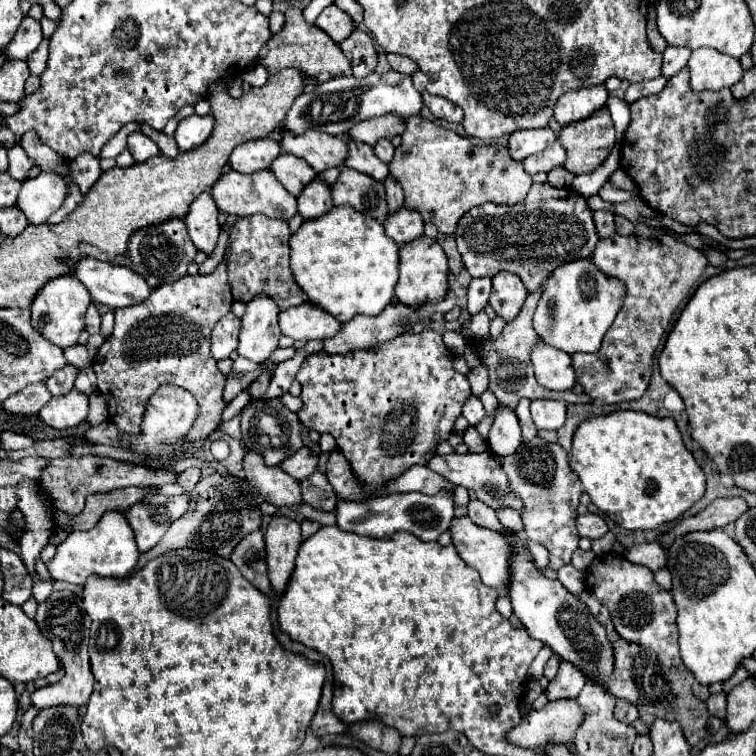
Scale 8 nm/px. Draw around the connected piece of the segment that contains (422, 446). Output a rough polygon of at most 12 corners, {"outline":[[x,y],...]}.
{"outline":[[443,335],[313,353],[299,421],[367,493],[427,465],[467,377]]}

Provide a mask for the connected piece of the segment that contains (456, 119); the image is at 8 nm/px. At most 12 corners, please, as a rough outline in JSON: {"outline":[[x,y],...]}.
{"outline":[[423,91],[423,103],[437,119],[461,123],[463,111],[443,97]]}

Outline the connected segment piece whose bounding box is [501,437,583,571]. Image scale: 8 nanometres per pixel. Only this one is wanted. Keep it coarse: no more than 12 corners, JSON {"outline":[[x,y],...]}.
{"outline":[[535,437],[503,457],[525,535],[571,563],[583,487],[567,451]]}

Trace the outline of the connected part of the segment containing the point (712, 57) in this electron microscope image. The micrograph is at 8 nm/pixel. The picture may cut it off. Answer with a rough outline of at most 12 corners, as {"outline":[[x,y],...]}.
{"outline":[[715,49],[689,59],[693,91],[719,91],[743,77],[739,59]]}

